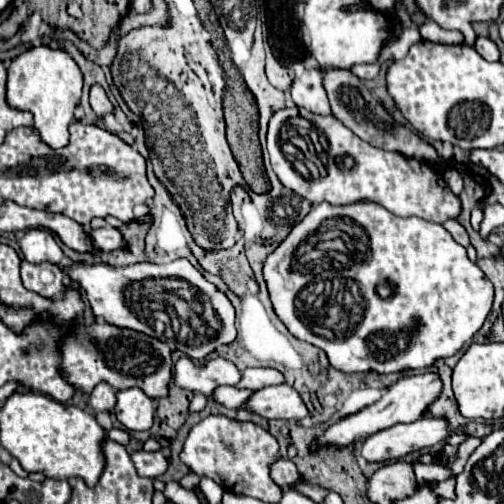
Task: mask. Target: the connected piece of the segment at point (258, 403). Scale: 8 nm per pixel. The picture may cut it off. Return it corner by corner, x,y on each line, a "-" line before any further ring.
270,386
254,392
250,402
244,404
246,410
252,410
264,418
284,418
284,420
302,420
308,416
306,404
300,394
288,386

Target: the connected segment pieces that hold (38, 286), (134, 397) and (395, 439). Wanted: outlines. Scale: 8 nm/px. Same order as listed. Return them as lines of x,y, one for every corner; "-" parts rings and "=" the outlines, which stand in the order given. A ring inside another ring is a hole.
22,260
20,278
22,278
22,284
26,290
32,290
46,298
58,296
64,288
64,284
62,284
64,272
60,270
58,264
50,264
50,262
30,264
30,262
=
128,388
118,392
118,402
114,414
126,430
150,430
154,422
156,404
138,388
=
424,416
412,424
396,424
368,436
356,452
368,462
404,458
410,452
430,448
448,438
446,420

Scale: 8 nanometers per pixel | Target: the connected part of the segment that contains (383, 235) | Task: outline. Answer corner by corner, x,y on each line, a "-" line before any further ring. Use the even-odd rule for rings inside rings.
366,200
346,206
332,206
328,202
314,204
310,214
306,214
302,222
294,224
290,234
276,246
276,250
266,256
262,274
270,292
274,312
286,324
290,334
324,350
330,366
346,374
368,370
390,374
432,366
434,360
456,354
480,330
494,300
492,282
474,262
468,260
466,250
458,242
454,242
448,230
418,216
394,216
384,206
-
354,222
362,226
368,234
368,250
364,254
364,260
356,266
-
382,282
392,286
392,294
388,298
380,298
376,292
-
322,332
334,332
334,336
326,338
322,336
-
400,332
410,334
408,346
404,350
396,348
396,344
388,344
384,348
386,338
382,336
396,336

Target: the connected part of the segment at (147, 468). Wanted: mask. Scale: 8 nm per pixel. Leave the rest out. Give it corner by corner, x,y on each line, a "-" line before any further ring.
144,450
134,452
132,462
136,466
136,472
140,476
146,476
146,478
158,478
168,470
168,458
162,450
152,452
152,454
148,454

